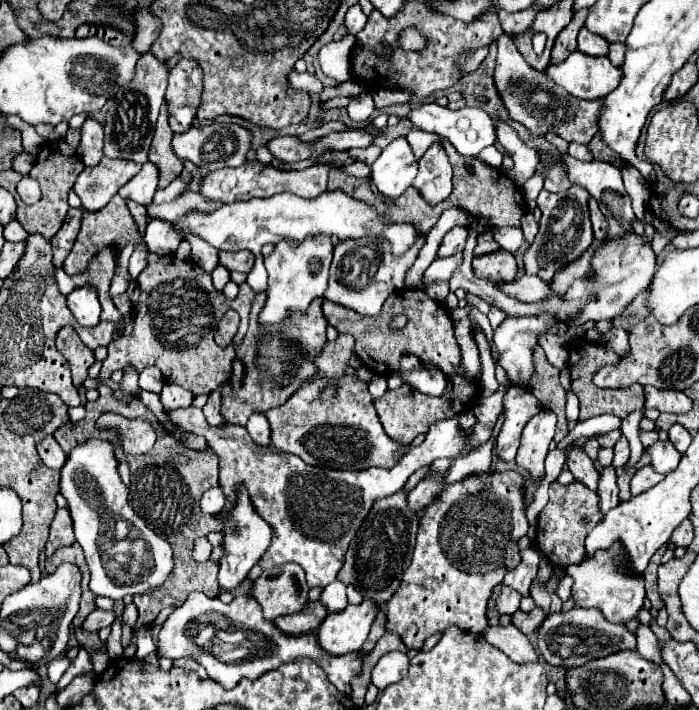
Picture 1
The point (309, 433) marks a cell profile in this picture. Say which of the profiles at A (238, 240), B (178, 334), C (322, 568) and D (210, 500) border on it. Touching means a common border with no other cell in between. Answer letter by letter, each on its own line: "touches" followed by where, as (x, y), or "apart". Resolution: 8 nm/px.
A: apart
B: apart
C: touches (336, 468)
D: apart

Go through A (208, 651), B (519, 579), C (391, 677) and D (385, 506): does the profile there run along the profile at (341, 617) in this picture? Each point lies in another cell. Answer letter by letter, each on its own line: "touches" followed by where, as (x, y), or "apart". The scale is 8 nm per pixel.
A: touches (332, 654)
B: apart
C: apart
D: touches (373, 600)

